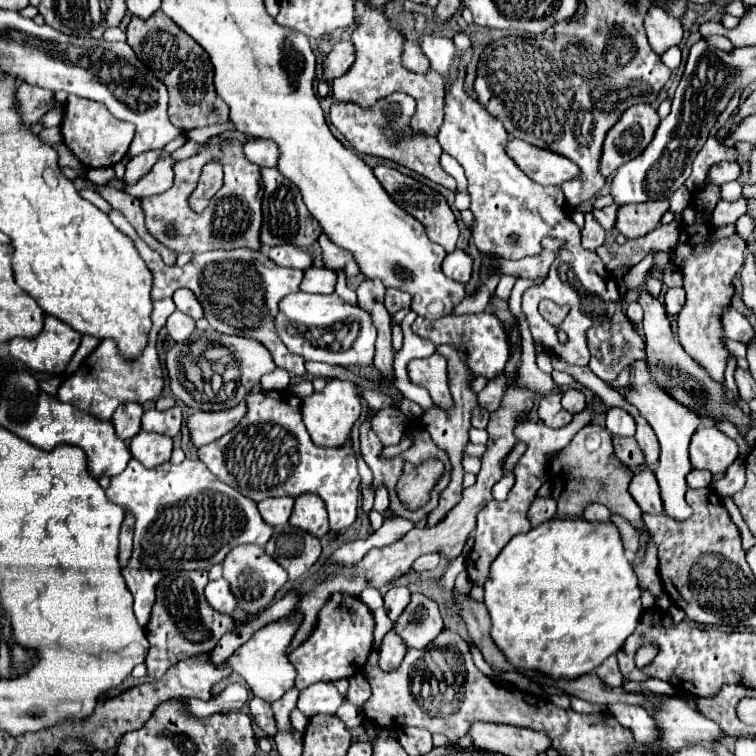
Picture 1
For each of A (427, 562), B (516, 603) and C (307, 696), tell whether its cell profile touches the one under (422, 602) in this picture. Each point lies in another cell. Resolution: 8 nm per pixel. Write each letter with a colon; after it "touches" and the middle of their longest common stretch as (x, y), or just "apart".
A: apart
B: apart
C: apart

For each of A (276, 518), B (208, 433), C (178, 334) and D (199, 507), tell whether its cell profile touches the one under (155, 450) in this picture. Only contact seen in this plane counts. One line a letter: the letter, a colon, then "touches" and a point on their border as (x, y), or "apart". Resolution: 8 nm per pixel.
A: apart
B: apart
C: apart
D: touches (146, 466)

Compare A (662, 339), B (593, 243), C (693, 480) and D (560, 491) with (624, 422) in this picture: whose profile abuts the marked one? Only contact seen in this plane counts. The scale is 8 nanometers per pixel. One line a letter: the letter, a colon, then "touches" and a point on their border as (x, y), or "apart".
A: apart
B: apart
C: apart
D: touches (608, 431)

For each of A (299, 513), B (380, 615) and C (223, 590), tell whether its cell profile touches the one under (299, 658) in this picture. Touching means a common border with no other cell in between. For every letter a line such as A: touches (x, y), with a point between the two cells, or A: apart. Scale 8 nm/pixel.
A: apart
B: touches (373, 630)
C: apart

